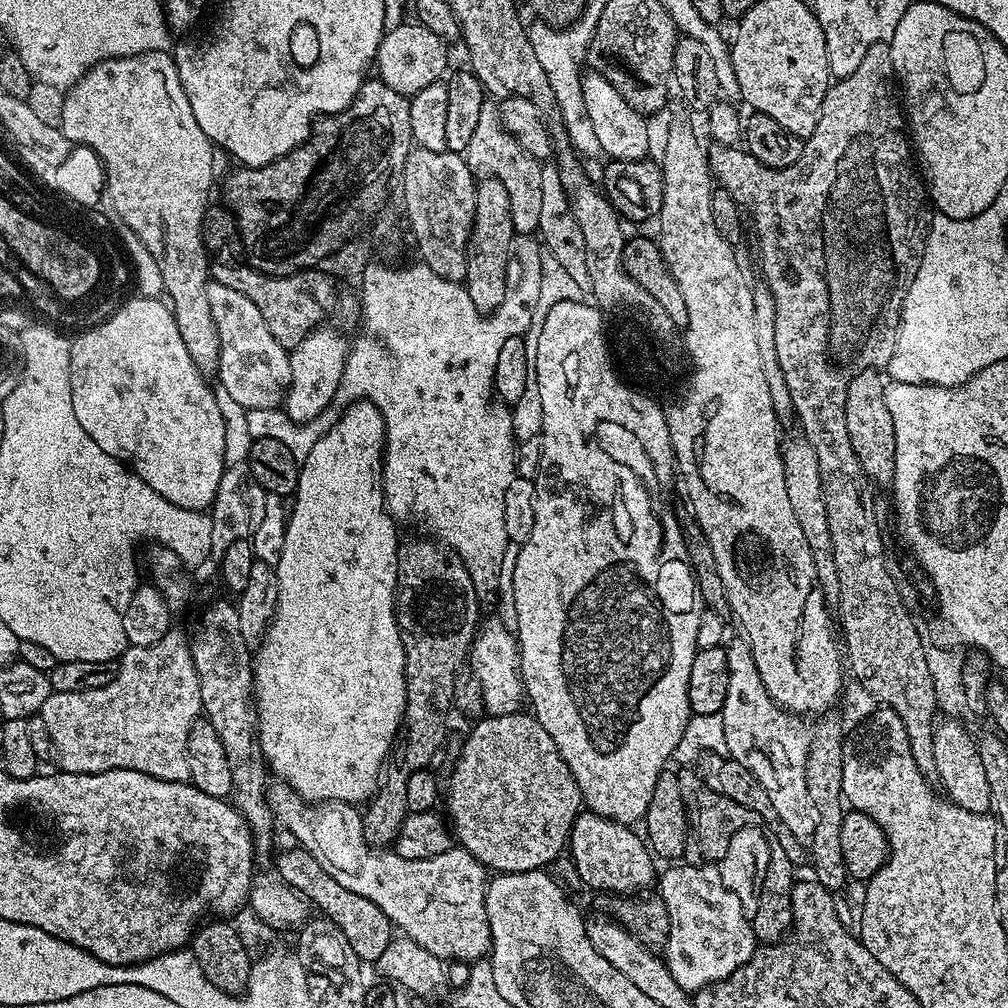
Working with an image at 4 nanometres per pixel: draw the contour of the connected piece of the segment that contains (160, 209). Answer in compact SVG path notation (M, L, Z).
M167 51L143 52L137 56L127 56L117 60L104 60L93 66L77 84L67 89L64 105L60 108L60 120L58 127L64 132L66 138L71 140L73 145L84 145L96 152L104 166L104 174L107 180L106 196L112 199L112 208L117 212L118 220L124 223L141 239L142 245L154 256L158 269L162 272L164 292L170 301L170 307L178 330L182 334L182 342L186 342L186 350L190 350L190 358L195 362L196 367L204 374L212 374L216 371L216 363L220 357L220 339L218 330L214 326L214 318L210 318L210 306L208 305L208 286L210 283L210 256L204 247L204 235L202 234L202 222L204 211L210 206L208 195L212 192L212 152L214 145L206 134L202 134L202 126L194 119L194 110L190 110L190 102L186 98L186 90L182 90L182 82L178 78L175 59Z

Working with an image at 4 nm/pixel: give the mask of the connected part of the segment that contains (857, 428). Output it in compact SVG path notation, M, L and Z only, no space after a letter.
M876 370L860 372L850 386L846 386L846 434L850 434L850 446L854 446L854 454L862 470L876 486L891 485L896 473L894 422L890 418L890 410L886 410L885 387L885 377Z

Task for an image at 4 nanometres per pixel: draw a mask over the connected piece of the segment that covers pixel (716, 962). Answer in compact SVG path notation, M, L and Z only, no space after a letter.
M680 862L665 868L668 869L660 880L658 895L664 900L670 926L668 938L662 945L662 957L674 981L682 986L682 990L694 994L699 988L710 988L719 980L725 980L734 974L734 970L741 968L755 954L758 941L752 933L753 921L745 916L742 902L738 902L738 898L734 898L734 894L722 882L722 874L716 864Z

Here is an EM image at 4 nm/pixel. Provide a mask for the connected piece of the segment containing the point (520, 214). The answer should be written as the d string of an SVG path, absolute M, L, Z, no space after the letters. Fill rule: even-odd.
M485 103L478 114L478 126L474 126L474 134L470 137L470 146L466 153L468 167L480 174L487 174L498 178L502 186L510 194L510 214L512 227L517 233L535 233L539 226L539 210L541 195L539 180L541 165L532 159L522 146L504 128L500 114L495 103Z

